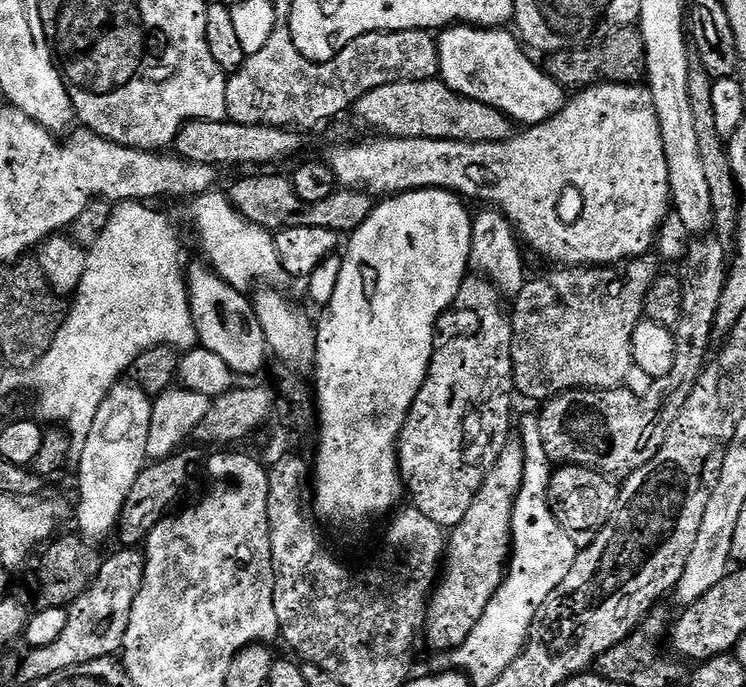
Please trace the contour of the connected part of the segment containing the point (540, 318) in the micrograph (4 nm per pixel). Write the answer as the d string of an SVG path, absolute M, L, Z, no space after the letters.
M645 254L621 262L615 266L564 266L560 272L548 272L545 276L540 276L537 280L529 279L524 285L524 289L514 297L516 304L510 311L512 321L512 383L517 393L521 392L528 400L540 400L547 402L553 396L562 392L573 390L603 390L605 388L618 388L625 383L624 380L631 372L634 372L632 363L632 339L634 330L640 325L641 320L645 319L644 299L650 290L650 286L656 281L658 275L658 260L655 255Z

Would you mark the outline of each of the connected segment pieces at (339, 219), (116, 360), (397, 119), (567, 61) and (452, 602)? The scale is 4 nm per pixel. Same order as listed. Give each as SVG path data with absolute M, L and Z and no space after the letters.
M244 176L241 180L236 180L232 184L232 189L227 189L226 195L232 201L233 207L237 209L251 223L256 223L262 228L269 230L279 230L281 228L293 228L294 226L314 226L322 230L330 230L337 234L351 234L366 222L366 218L371 214L374 207L374 200L369 193L360 192L357 188L337 187L335 192L330 194L330 198L322 198L322 202L304 204L302 198L294 190L291 179L284 176Z
M121 200L113 207L110 222L106 222L100 237L87 249L86 274L82 274L80 288L71 301L72 309L69 312L67 309L50 350L33 368L13 375L14 387L36 392L35 415L45 425L62 426L71 441L71 451L76 454L82 450L86 438L90 438L98 406L102 406L108 391L123 377L120 375L127 373L143 352L167 344L186 353L198 344L196 324L188 305L186 263L180 257L180 240L172 229L171 218L152 207L156 206L138 200Z
M437 78L435 80L403 80L390 82L386 86L378 86L378 90L370 90L354 106L354 113L368 128L377 128L377 133L388 138L434 138L435 140L453 140L454 142L474 142L489 144L490 142L506 142L514 135L513 121L494 106L486 106L477 100L471 100L454 91L449 84Z
M639 27L619 28L603 40L595 41L587 48L568 48L565 52L553 52L547 57L548 77L565 90L594 88L598 84L635 84L646 76L646 46Z
M509 438L502 454L494 462L494 466L486 474L474 502L470 502L470 510L466 510L466 518L451 529L446 540L442 571L438 577L438 583L432 593L428 605L428 614L424 617L422 625L423 635L428 635L428 644L436 652L448 654L453 649L460 648L478 625L486 606L490 605L495 592L506 577L506 565L512 550L511 516L515 508L516 499L519 496L520 487L523 484L523 442L519 438Z

